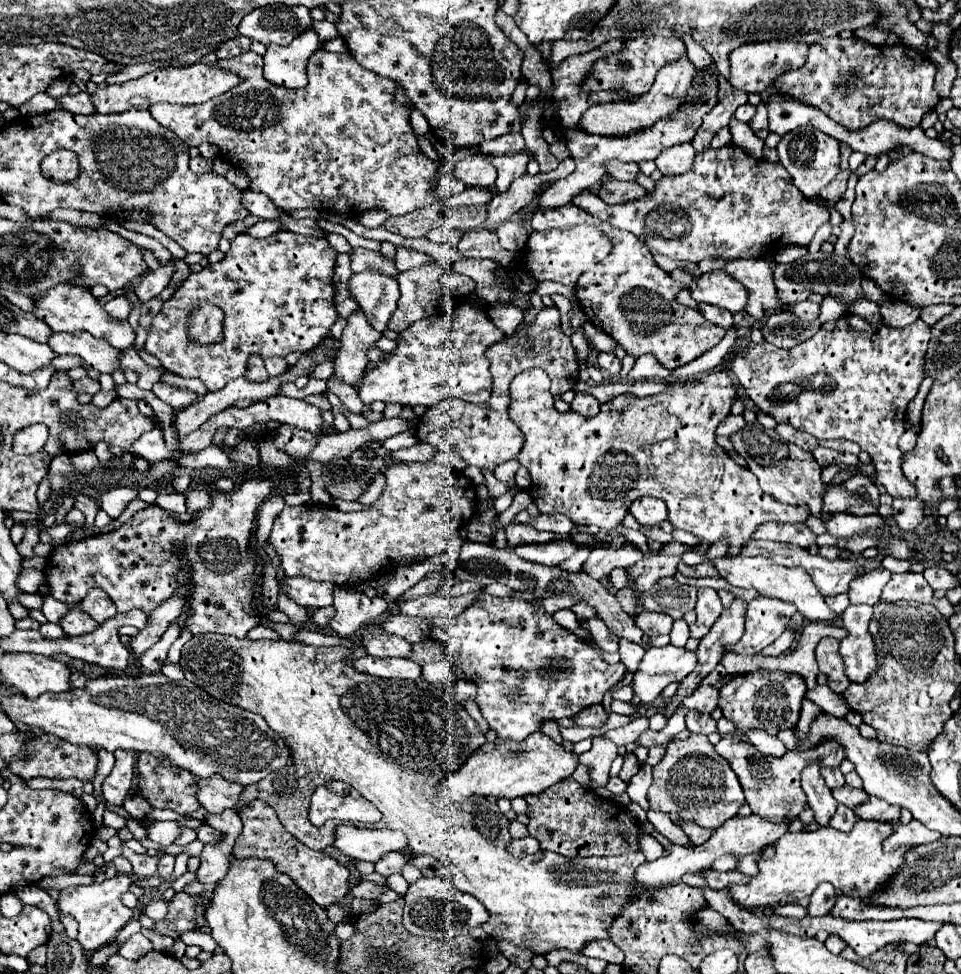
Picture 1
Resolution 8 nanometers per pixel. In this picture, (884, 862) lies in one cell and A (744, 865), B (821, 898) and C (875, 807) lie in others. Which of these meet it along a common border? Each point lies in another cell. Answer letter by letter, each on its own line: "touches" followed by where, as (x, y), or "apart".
A: touches (756, 866)
B: touches (820, 883)
C: touches (878, 822)

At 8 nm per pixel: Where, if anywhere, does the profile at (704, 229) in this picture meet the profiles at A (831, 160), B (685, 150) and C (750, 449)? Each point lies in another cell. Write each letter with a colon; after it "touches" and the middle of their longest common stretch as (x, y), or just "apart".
A: touches (794, 183)
B: touches (685, 172)
C: apart

